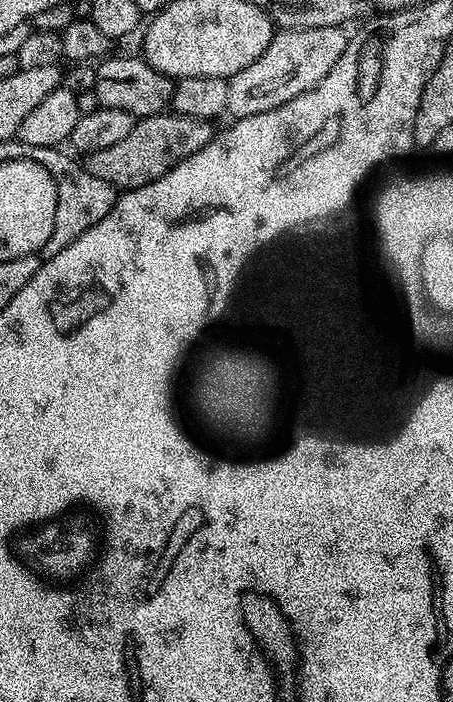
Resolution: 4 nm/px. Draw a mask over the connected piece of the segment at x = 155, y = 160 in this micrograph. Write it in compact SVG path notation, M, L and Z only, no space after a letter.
M165 110L159 116L145 116L137 119L136 125L114 146L106 150L94 150L87 153L86 167L94 178L110 182L117 190L141 188L158 178L162 178L178 162L198 154L214 135L214 124L211 120L178 116L171 110Z

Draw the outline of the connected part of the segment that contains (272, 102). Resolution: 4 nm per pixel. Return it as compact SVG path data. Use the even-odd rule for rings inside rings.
M322 26L318 30L280 30L275 33L262 52L258 62L250 62L246 70L238 70L228 80L230 102L228 112L233 117L253 116L266 110L274 110L290 98L298 98L298 94L309 92L330 70L334 70L334 62L342 58L342 50L346 50L350 39L344 28Z

